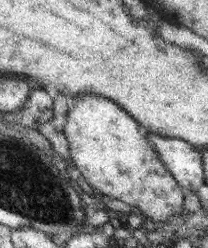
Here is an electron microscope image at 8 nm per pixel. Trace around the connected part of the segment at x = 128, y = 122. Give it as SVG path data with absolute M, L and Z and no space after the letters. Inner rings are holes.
M81 95L81 97L74 97L73 105L67 111L66 116L67 123L62 131L69 142L71 159L81 172L83 179L96 192L137 207L157 224L167 222L173 215L184 212L181 185L173 179L169 169L165 168L164 161L161 161L155 145L149 141L148 129L131 115L125 113L119 104L99 95Z

